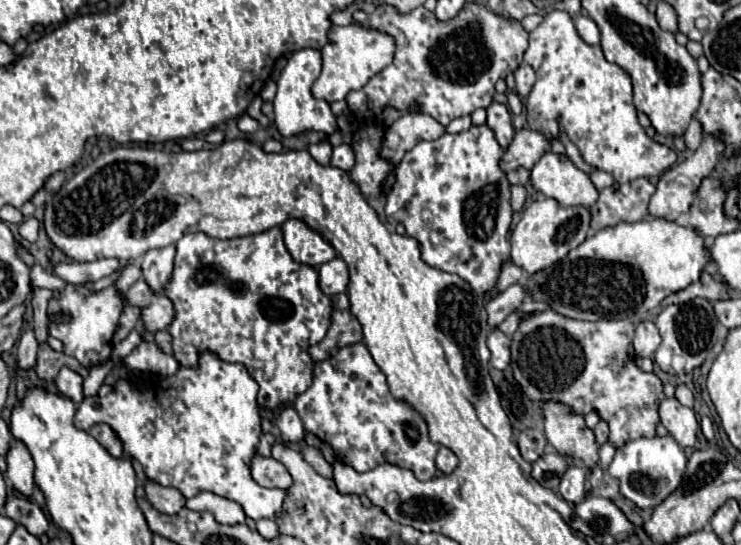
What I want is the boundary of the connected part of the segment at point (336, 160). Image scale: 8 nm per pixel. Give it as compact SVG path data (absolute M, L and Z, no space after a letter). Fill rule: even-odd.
M337 145L337 147L333 147L331 165L339 167L343 171L351 171L355 167L355 153L353 153L351 145Z

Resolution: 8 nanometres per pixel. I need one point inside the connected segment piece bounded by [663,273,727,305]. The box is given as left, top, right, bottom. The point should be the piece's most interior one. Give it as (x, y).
(708, 288)

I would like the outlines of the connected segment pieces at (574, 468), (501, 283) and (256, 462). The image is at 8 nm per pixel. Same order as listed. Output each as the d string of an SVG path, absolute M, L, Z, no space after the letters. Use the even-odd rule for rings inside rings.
M569 465L569 469L561 475L561 483L559 483L559 495L575 505L585 497L585 471L579 465Z
M505 261L505 263L501 265L499 279L497 279L497 283L495 283L495 291L505 291L509 285L517 283L517 281L521 279L521 275L523 275L523 269L521 269L521 267L513 265L513 261Z
M253 457L251 461L251 475L261 487L279 487L289 489L293 485L293 479L289 477L289 471L285 465L281 465L273 457Z

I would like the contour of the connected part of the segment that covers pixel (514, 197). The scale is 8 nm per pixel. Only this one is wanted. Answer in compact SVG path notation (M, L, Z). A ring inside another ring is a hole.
M517 185L517 187L511 187L511 207L513 211L521 211L523 209L523 203L525 203L525 187Z

